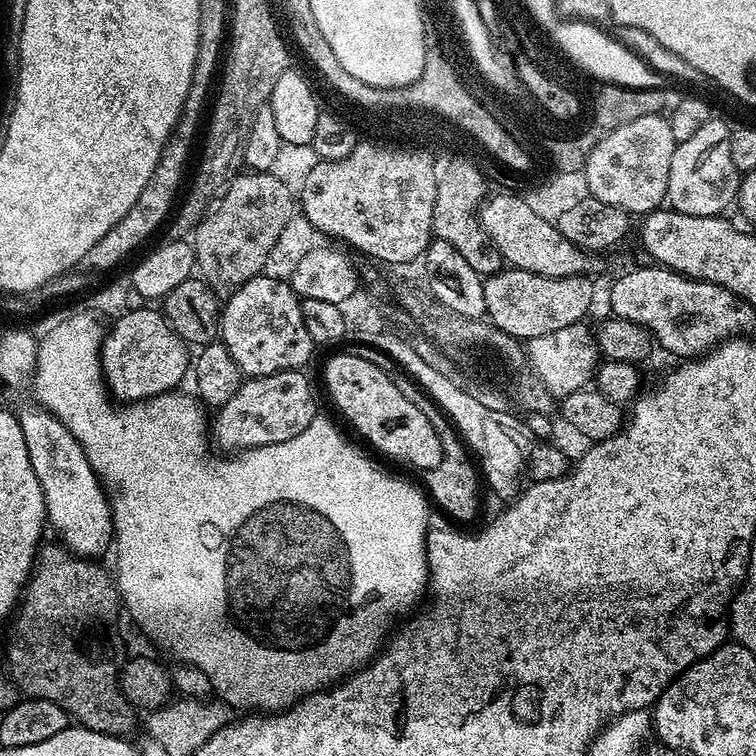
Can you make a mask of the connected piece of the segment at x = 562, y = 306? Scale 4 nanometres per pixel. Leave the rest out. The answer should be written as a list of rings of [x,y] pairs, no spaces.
[[[505,267],[484,280],[487,319],[505,337],[517,337],[523,341],[542,334],[550,334],[554,330],[562,330],[562,326],[579,324],[592,308],[592,284],[588,279],[587,275],[546,278],[533,272],[524,272],[521,268]]]

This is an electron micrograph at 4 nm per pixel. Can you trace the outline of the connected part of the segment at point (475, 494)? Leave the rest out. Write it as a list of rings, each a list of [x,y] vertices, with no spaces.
[[[360,342],[356,345],[358,346],[354,348],[354,355],[358,358],[366,358],[366,362],[374,362],[374,366],[378,366],[378,370],[382,370],[390,378],[390,382],[394,382],[394,386],[398,386],[398,391],[406,398],[410,398],[410,402],[414,402],[414,406],[418,406],[418,410],[422,410],[422,414],[426,414],[426,418],[430,418],[430,426],[434,426],[434,430],[442,442],[442,450],[444,451],[442,462],[438,462],[438,466],[429,468],[423,473],[425,484],[423,484],[423,487],[426,489],[431,503],[435,507],[437,504],[446,515],[453,516],[456,520],[474,519],[476,511],[480,508],[480,484],[482,488],[482,480],[478,475],[478,468],[473,457],[470,455],[463,439],[453,428],[451,420],[425,394],[423,388],[403,368],[397,365],[396,361],[388,355],[383,347],[371,348],[374,346],[368,342]]]

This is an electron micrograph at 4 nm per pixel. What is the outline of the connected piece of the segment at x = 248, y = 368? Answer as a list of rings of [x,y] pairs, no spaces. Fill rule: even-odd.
[[[268,275],[256,276],[237,288],[225,299],[228,301],[223,301],[222,311],[219,313],[219,339],[226,346],[226,350],[230,350],[230,358],[238,362],[241,373],[248,378],[303,369],[303,364],[311,358],[314,351],[310,334],[306,334],[306,322],[302,322],[301,297],[296,295],[287,279],[279,280],[276,276]]]

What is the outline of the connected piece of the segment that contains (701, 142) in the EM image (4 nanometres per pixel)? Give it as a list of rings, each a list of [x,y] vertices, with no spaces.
[[[713,118],[693,134],[691,138],[679,141],[674,150],[674,158],[670,158],[670,182],[668,183],[668,199],[671,211],[682,214],[694,214],[695,216],[719,216],[727,213],[727,208],[733,207],[734,201],[740,194],[740,182],[742,174],[738,166],[734,166],[734,157],[730,155],[730,138],[732,128],[724,120]]]

